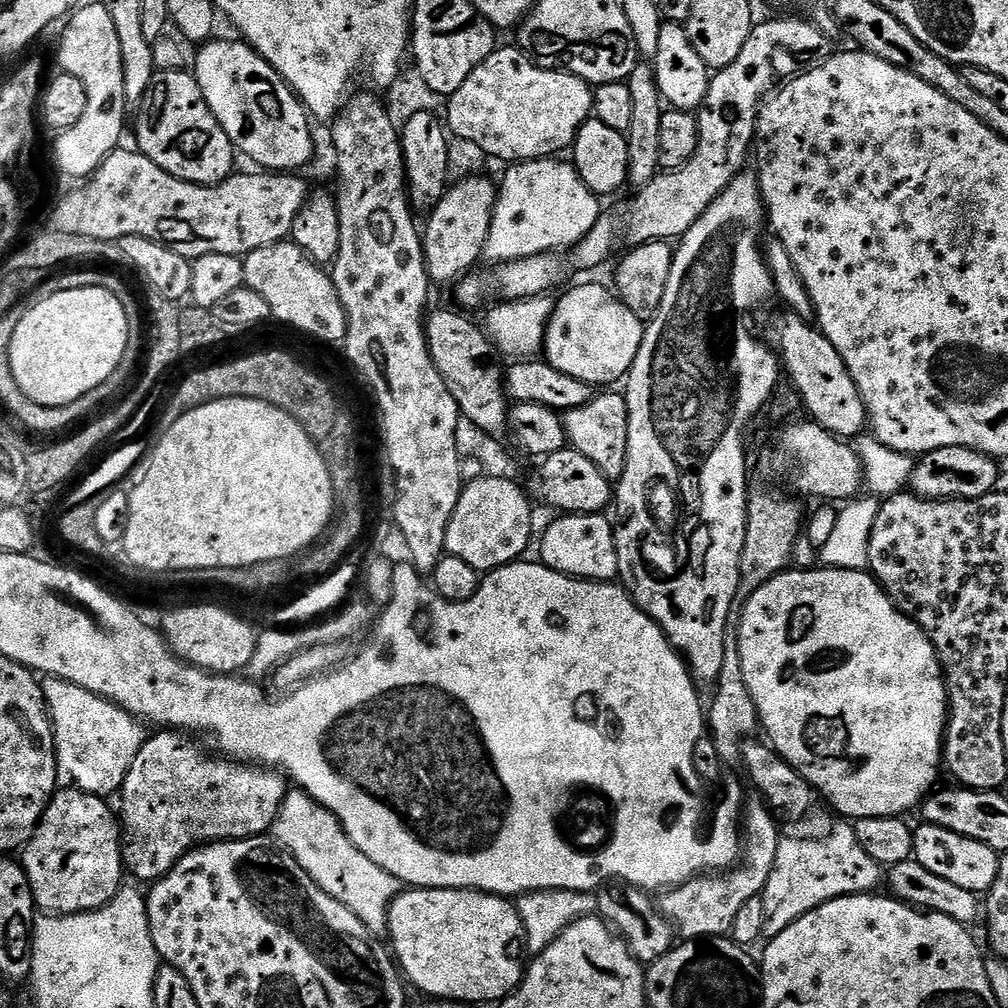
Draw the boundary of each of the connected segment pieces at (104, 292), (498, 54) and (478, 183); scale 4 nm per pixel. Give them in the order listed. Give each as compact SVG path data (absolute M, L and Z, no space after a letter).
M98 286L71 288L53 292L45 297L45 300L38 301L11 329L10 366L26 398L30 398L38 406L61 408L91 397L92 391L102 387L112 377L114 370L118 370L130 346L128 340L130 313L122 310L122 302L118 302L111 288Z
M497 47L496 51L482 62L458 86L456 93L447 101L448 116L446 127L453 137L473 144L480 152L493 156L496 160L519 162L521 160L546 160L560 154L560 151L571 149L576 142L578 130L593 115L593 85L582 78L570 75L569 72L555 68L541 68L532 63L530 57L520 51L519 47Z
M468 176L465 178L465 180L458 181L457 184L455 181L455 183L449 187L448 191L444 193L443 198L438 202L438 206L427 217L428 225L423 225L422 228L422 239L424 241L424 261L426 262L426 266L429 268L429 270L436 270L436 268L468 268L464 270L472 270L479 265L476 263L478 263L479 260L482 260L482 257L484 256L484 247L486 246L488 237L492 234L492 211L496 209L497 195L497 185L495 183L492 185L491 182L484 176Z

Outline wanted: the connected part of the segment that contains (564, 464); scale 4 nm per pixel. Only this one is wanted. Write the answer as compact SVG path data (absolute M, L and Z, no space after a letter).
M566 446L561 452L543 457L537 464L540 465L532 476L532 488L530 487L533 501L541 500L542 503L557 508L555 511L560 514L603 513L604 507L613 503L613 481L607 480L602 470L598 470L598 466L590 462L590 458L586 458L575 448Z

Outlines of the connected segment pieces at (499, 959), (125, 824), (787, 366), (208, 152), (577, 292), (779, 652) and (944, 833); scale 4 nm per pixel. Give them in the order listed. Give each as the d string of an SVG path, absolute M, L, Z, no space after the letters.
M412 888L401 891L388 908L386 932L392 935L390 948L407 983L413 989L421 988L428 998L465 1000L468 1004L480 1004L483 1000L499 1002L519 988L524 978L526 945L522 918L511 899L494 896L491 892L477 892L470 888Z
M180 730L157 733L157 736L149 735L145 739L118 793L118 819L122 829L120 852L124 855L124 866L129 877L137 876L147 882L160 880L193 848L222 840L263 837L275 824L286 791L285 777L279 771L233 762L228 758L215 760L192 741L195 739L191 735Z
M787 310L781 313L781 316L773 318L766 340L778 353L783 375L796 387L794 392L802 408L812 415L809 417L815 423L821 424L837 438L855 438L861 435L865 431L868 415L858 388L850 378L850 370L846 370L846 362L842 362L838 350L830 346L819 327L800 320Z
M181 70L179 72L157 71L144 96L143 104L139 105L140 114L136 118L136 144L135 147L143 152L146 158L150 158L166 174L170 174L179 180L185 180L191 184L220 184L233 175L232 156L234 149L226 130L214 118L202 90L198 86L195 75L191 71Z
M582 284L566 293L561 301L558 300L555 303L548 322L547 334L544 336L542 349L544 358L556 370L593 387L612 386L615 385L612 383L627 377L644 341L645 327L645 321L631 313L630 308L622 303L609 287L607 289L602 284Z
M817 566L817 567L814 567L814 568L810 568L810 569L807 569L807 570L785 570L785 571L782 571L782 572L779 572L779 573L778 573L778 575L777 575L777 576L775 576L775 577L774 577L774 578L770 578L770 579L769 579L769 580L767 580L767 582L765 582L765 584L763 584L763 585L762 585L762 586L758 586L758 590L754 590L754 594L750 594L750 595L749 595L749 596L747 596L747 598L746 598L746 599L745 599L745 600L744 600L744 601L743 601L743 603L744 603L744 608L743 608L743 607L741 607L741 608L740 608L740 609L739 609L739 613L740 613L740 623L739 623L739 625L738 625L738 627L737 627L737 629L736 629L736 633L737 633L737 634L738 634L738 654L739 654L739 655L740 655L740 657L741 657L741 658L742 658L742 678L743 678L743 679L744 679L744 681L745 681L745 682L746 682L746 690L750 690L750 698L751 698L751 699L752 699L752 701L753 701L753 702L754 702L754 706L755 706L755 707L756 707L756 709L757 709L757 710L758 710L758 714L759 714L759 715L760 715L760 728L761 728L761 729L762 729L762 732L765 732L765 734L766 734L766 735L768 735L768 736L769 736L769 738L768 738L768 737L767 737L767 739L768 739L768 740L769 740L769 741L770 741L770 744L771 744L771 747L773 747L773 748L775 748L775 749L776 749L776 752L777 752L777 753L778 753L778 755L779 755L779 756L780 756L780 757L782 757L782 759L784 759L784 760L785 760L785 762L787 762L787 764L788 764L788 765L789 765L789 766L791 766L791 767L792 767L792 768L794 768L794 769L795 769L795 770L796 770L796 773L798 773L798 775L800 775L800 776L801 776L801 777L802 777L802 778L803 778L803 779L804 779L804 780L805 780L805 781L806 781L806 783L808 783L808 784L810 784L810 785L812 785L812 787L813 787L813 788L815 788L815 789L816 789L816 791L817 791L817 793L819 793L819 795L820 795L820 796L821 796L821 797L823 797L823 799L824 799L824 796L825 796L825 798L826 798L826 799L828 799L828 800L829 800L829 802L830 802L830 803L832 803L832 804L833 804L833 806L834 806L834 807L836 807L836 808L837 808L837 810L838 810L838 811L840 811L840 812L841 812L841 814L842 814L842 815L844 815L844 816L841 816L841 817L844 817L844 818L847 818L847 819L848 819L848 820L849 820L849 821L852 821L852 822L855 822L855 821L857 821L857 820L861 820L861 819L862 819L862 818L886 818L886 817L887 817L887 816L898 816L898 817L903 817L903 816L904 816L904 815L905 815L905 814L908 814L908 813L904 813L904 812L908 812L908 811L910 811L910 810L911 810L911 808L916 808L916 809L919 809L919 808L920 808L920 807L921 807L921 805L923 805L923 803L924 803L924 801L925 801L925 799L926 799L926 797L927 797L927 796L928 796L928 795L929 795L929 793L931 793L931 792L932 792L932 791L933 791L933 789L935 789L935 788L936 788L936 787L937 787L937 784L936 784L936 764L937 764L937 768L938 768L938 761L939 761L939 760L940 760L940 759L941 759L941 756L942 756L942 753L943 753L943 750L944 750L944 729L945 729L945 728L947 728L947 727L948 727L948 687L946 687L946 686L945 686L945 684L944 684L944 671L942 671L942 670L941 670L941 669L940 669L940 659L939 659L939 658L938 658L938 654L937 654L937 653L936 653L936 651L935 651L935 650L934 650L934 646L933 646L933 645L932 645L932 643L931 643L931 642L930 642L930 640L929 640L929 638L928 638L928 633L926 633L926 632L923 632L923 630L922 630L922 629L920 629L920 627L918 627L918 626L917 626L917 625L916 625L916 623L914 623L914 622L913 622L913 621L912 621L912 620L911 620L911 618L910 618L910 617L909 617L909 616L908 616L908 615L906 615L906 614L905 614L905 612L901 612L901 611L900 611L900 609L899 609L899 608L896 608L896 607L895 607L895 606L894 606L894 602L893 602L893 601L892 601L892 599L890 599L890 597L889 597L889 596L888 596L888 595L886 595L886 593L885 593L885 592L884 592L884 591L882 591L882 590L881 590L881 589L880 589L880 584L879 584L879 582L877 582L877 580L876 580L876 577L875 577L875 576L873 576L873 575L872 575L872 573L871 573L871 571L868 571L868 570L861 570L861 571L858 571L858 572L855 572L855 571L854 571L854 570L846 570L846 569L845 569L845 568L830 568L830 567L827 567L827 566Z
M921 823L919 827L912 838L912 855L922 866L926 866L926 870L930 870L930 874L938 874L938 878L946 878L946 882L954 882L954 886L962 886L962 890L977 894L987 893L994 886L1001 853L982 842L974 842L974 838L954 834L949 828L926 823Z

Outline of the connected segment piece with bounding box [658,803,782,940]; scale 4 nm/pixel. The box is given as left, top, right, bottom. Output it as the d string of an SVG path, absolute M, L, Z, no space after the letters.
M763 803L760 804L752 804L749 808L747 805L743 809L742 859L735 867L719 874L698 876L694 880L687 880L679 888L659 893L660 913L679 935L681 932L684 940L727 937L734 926L734 918L742 911L742 905L763 893L770 870L774 870L774 858L778 858L782 833L776 829L777 817Z

